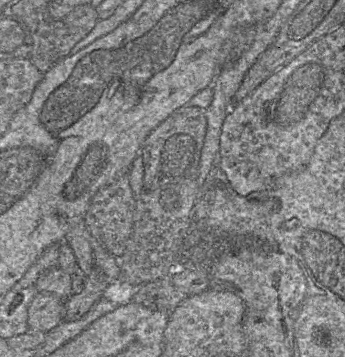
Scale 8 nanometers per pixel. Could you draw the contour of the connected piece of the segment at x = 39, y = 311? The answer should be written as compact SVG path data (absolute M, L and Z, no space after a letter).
M40 292L30 303L28 325L30 332L47 333L64 320L65 302L57 295Z

